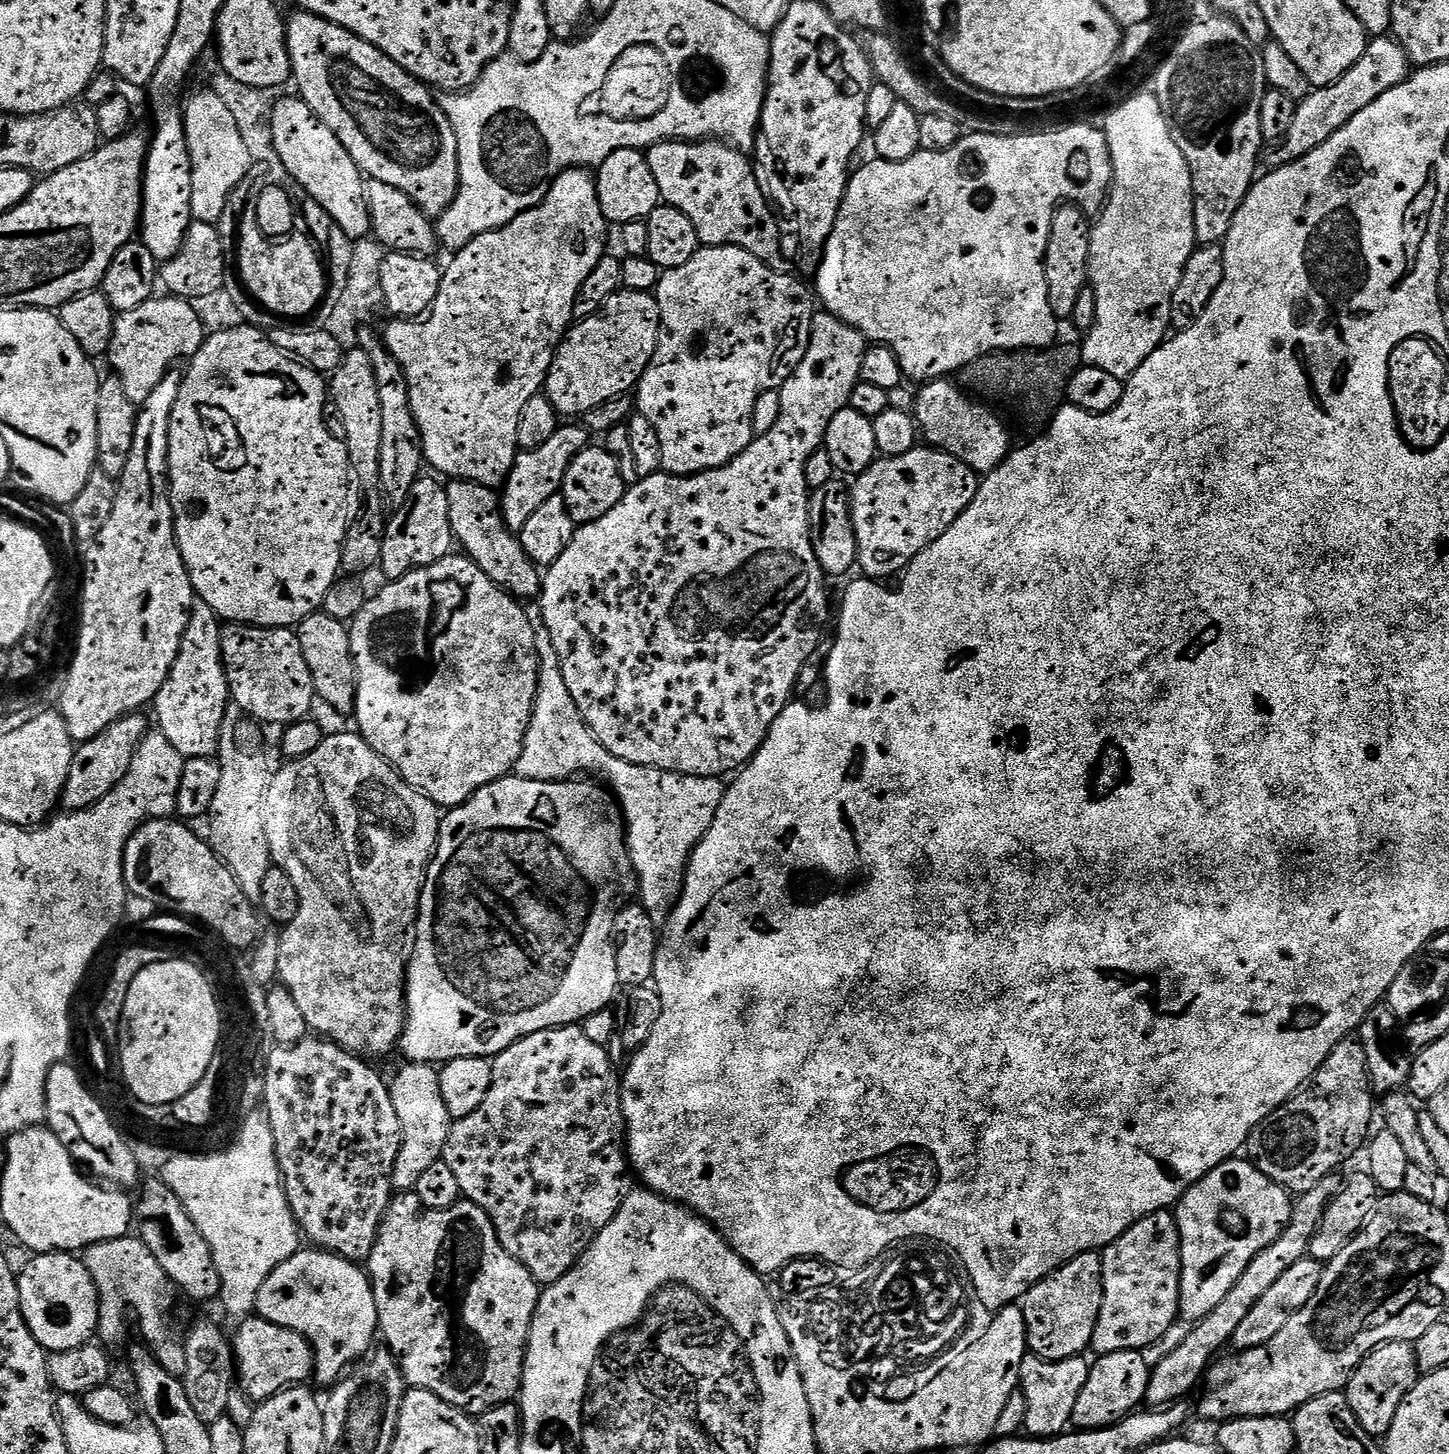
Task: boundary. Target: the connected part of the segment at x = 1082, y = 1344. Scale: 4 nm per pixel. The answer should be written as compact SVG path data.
M1099 1251L1084 1252L1050 1273L1045 1280L1032 1285L1022 1301L1031 1355L1044 1360L1068 1360L1089 1351L1094 1326L1102 1310L1103 1265Z

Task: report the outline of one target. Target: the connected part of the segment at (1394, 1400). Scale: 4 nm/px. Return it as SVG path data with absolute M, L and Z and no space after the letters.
M1396 1340L1375 1348L1353 1370L1346 1389L1348 1405L1354 1410L1354 1418L1358 1418L1362 1430L1377 1438L1387 1437L1390 1422L1394 1422L1394 1414L1398 1414L1398 1406L1402 1406L1402 1398L1406 1398L1417 1379L1416 1349L1411 1343Z

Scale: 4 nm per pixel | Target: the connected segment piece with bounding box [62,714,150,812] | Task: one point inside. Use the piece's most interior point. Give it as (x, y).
(98, 764)

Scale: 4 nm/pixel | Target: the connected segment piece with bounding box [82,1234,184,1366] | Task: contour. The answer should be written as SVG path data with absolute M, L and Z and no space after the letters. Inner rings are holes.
M129 1234L110 1242L98 1242L84 1249L82 1259L90 1278L96 1283L100 1299L98 1336L105 1345L116 1344L128 1332L128 1319L136 1312L143 1343L154 1353L159 1364L177 1366L184 1363L184 1345L178 1339L168 1316L164 1313L164 1295L170 1291L168 1275L158 1266L158 1258L140 1241L139 1235Z

